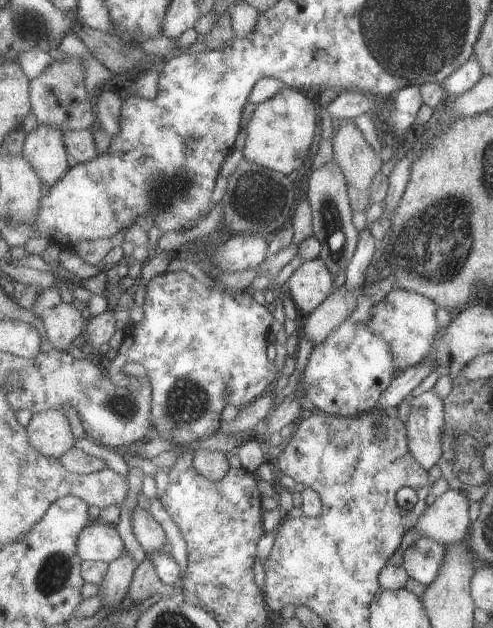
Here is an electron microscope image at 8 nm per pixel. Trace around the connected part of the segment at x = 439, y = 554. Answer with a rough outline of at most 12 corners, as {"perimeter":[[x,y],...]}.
{"perimeter":[[420,538],[402,551],[412,579],[430,585],[446,549]]}

